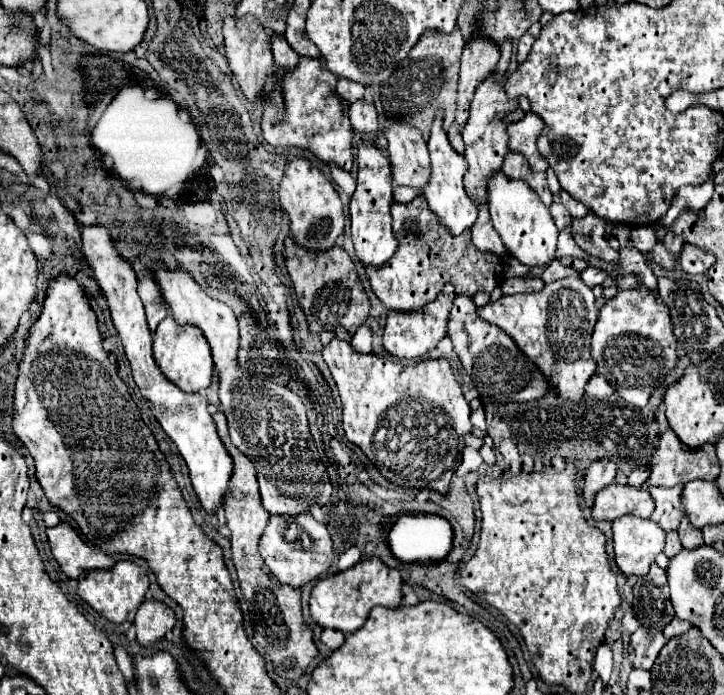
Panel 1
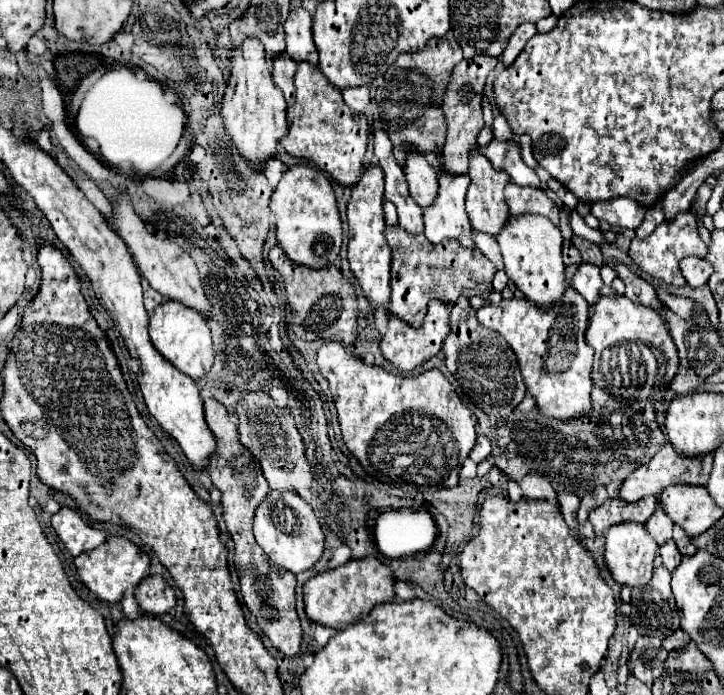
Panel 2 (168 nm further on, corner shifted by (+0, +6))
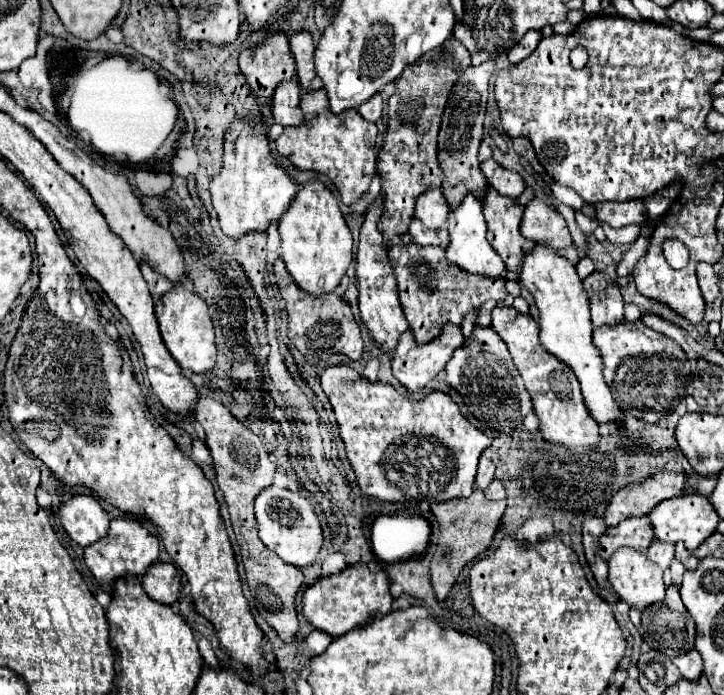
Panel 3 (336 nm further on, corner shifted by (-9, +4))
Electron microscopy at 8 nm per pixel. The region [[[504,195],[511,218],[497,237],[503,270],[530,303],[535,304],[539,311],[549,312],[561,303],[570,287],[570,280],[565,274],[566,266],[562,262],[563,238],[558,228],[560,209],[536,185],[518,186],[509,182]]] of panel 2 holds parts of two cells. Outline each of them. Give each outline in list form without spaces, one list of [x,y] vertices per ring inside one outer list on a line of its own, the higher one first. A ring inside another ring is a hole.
[[[509,182],[504,195],[511,217],[540,215],[550,220],[554,227],[560,226],[559,207],[536,185],[518,186]]]
[[[540,215],[511,217],[506,227],[498,233],[497,241],[506,276],[530,303],[543,312],[549,312],[561,303],[569,291],[570,280],[566,277],[566,266],[562,262],[563,238],[558,227]]]

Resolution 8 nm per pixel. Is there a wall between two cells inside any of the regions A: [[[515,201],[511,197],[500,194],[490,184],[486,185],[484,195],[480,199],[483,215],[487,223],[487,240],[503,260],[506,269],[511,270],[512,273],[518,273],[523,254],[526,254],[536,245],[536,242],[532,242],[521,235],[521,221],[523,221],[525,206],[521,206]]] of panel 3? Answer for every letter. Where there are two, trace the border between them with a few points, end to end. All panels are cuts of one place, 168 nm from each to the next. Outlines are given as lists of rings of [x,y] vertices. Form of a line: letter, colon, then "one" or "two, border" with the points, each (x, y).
A: one

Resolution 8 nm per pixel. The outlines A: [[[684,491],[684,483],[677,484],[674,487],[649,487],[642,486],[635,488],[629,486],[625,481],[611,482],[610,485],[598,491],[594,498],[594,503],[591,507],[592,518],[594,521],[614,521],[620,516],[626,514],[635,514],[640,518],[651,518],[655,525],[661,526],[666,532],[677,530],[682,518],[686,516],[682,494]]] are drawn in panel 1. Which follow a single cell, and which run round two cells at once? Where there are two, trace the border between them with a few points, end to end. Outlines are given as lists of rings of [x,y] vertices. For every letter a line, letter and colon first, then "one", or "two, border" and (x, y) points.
A: two, border (646, 486), (645, 488), (654, 503), (653, 512), (650, 517)

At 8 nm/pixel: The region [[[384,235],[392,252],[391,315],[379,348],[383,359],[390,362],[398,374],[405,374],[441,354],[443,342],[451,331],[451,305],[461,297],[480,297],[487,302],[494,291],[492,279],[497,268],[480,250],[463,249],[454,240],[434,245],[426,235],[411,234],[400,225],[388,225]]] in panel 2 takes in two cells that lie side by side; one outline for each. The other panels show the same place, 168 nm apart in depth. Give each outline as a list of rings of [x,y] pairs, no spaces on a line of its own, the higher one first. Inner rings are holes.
[[[388,225],[384,231],[391,248],[391,297],[389,312],[411,328],[421,327],[432,299],[453,305],[461,297],[480,297],[485,302],[494,291],[492,282],[497,268],[480,250],[463,249],[454,240],[434,245],[424,234],[411,234],[400,225]]]
[[[436,299],[430,301],[424,323],[418,329],[411,328],[404,320],[399,320],[397,316],[390,315],[388,330],[381,337],[379,345],[383,359],[390,362],[398,374],[405,374],[406,372],[412,372],[416,366],[426,363],[433,356],[441,354],[443,342],[451,331],[450,315],[451,305]]]

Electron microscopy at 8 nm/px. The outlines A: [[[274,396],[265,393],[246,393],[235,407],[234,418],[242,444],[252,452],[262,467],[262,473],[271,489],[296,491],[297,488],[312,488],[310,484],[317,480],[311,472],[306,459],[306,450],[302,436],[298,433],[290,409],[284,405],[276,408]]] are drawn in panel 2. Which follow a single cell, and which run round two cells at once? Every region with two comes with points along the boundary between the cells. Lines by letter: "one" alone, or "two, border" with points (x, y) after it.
A: one

